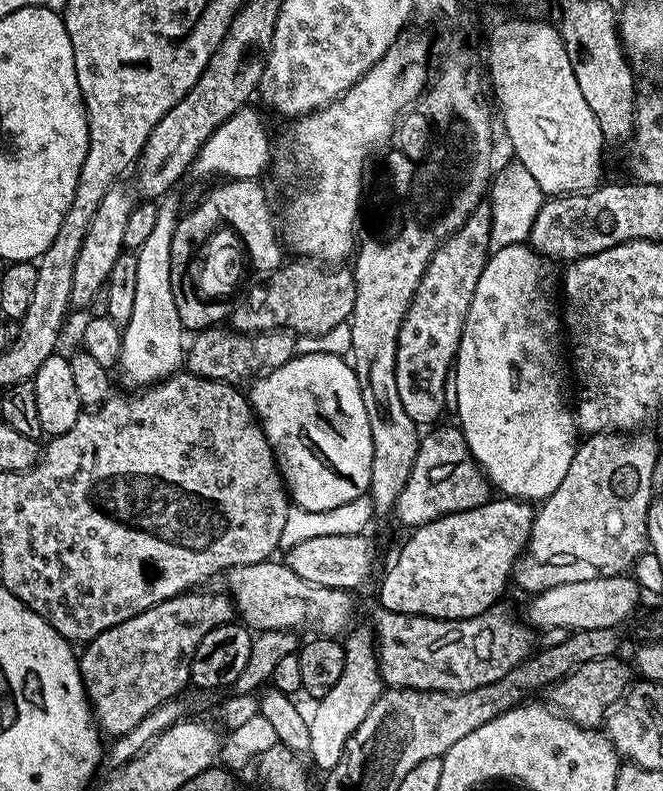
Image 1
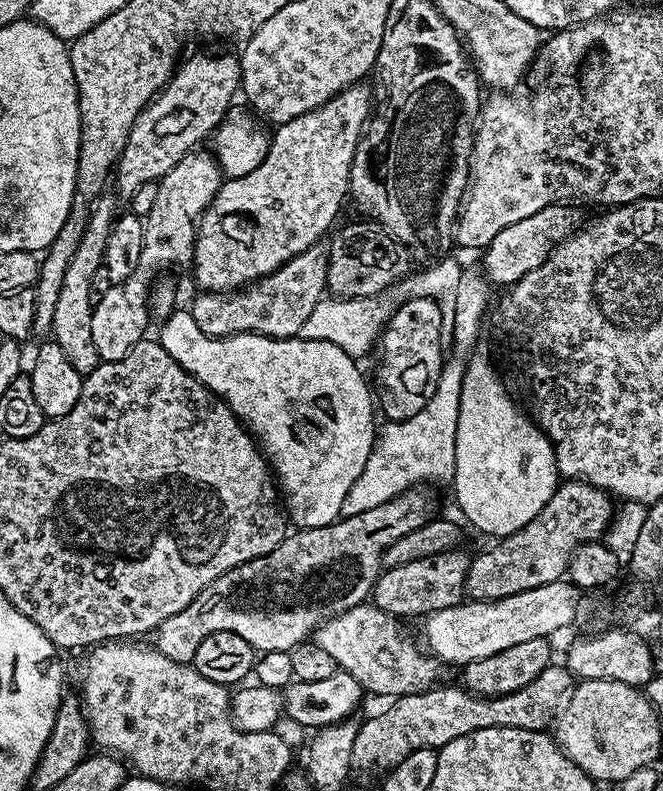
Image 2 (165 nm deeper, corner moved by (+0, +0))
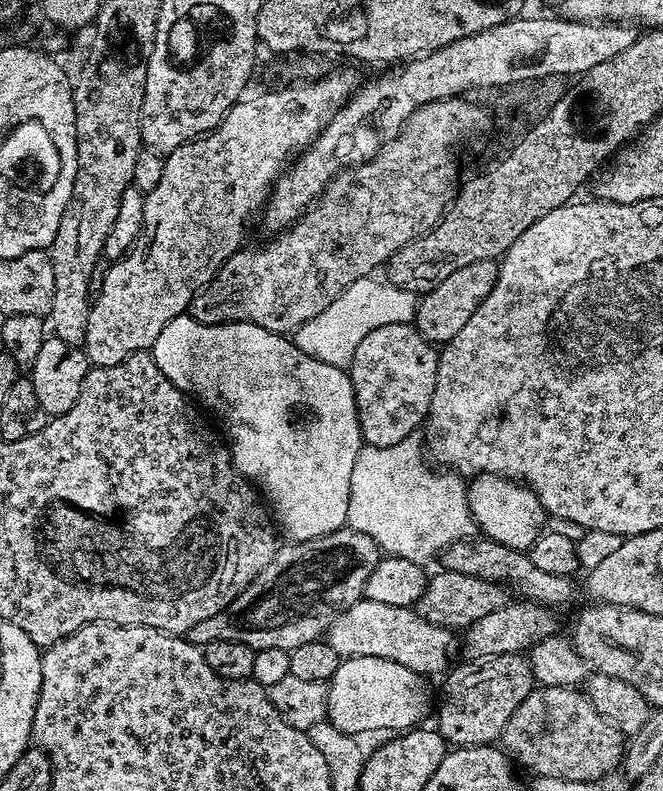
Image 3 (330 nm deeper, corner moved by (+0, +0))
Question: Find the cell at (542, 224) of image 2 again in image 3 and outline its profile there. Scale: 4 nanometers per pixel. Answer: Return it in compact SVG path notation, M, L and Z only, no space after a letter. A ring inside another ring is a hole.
M483 260L482 262L470 262L470 266L462 266L462 270L454 270L450 278L445 278L434 286L434 290L423 293L419 297L416 306L416 329L424 335L427 340L437 346L443 346L470 322L470 314L478 310L478 306L490 294L490 290L496 281L498 264L495 260Z

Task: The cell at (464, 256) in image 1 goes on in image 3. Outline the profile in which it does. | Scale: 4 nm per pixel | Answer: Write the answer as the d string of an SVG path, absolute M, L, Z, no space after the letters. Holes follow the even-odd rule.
M415 323L378 326L358 342L346 371L354 386L360 438L365 445L394 446L425 423L439 361L437 345L422 335Z

